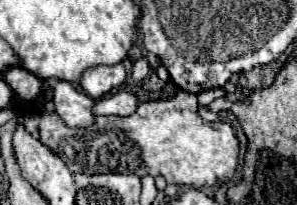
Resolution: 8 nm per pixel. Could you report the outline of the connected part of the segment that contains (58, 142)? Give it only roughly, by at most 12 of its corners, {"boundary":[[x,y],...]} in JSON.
{"boundary":[[197,95],[147,101],[85,129],[45,113],[71,173],[233,179],[239,141]]}

